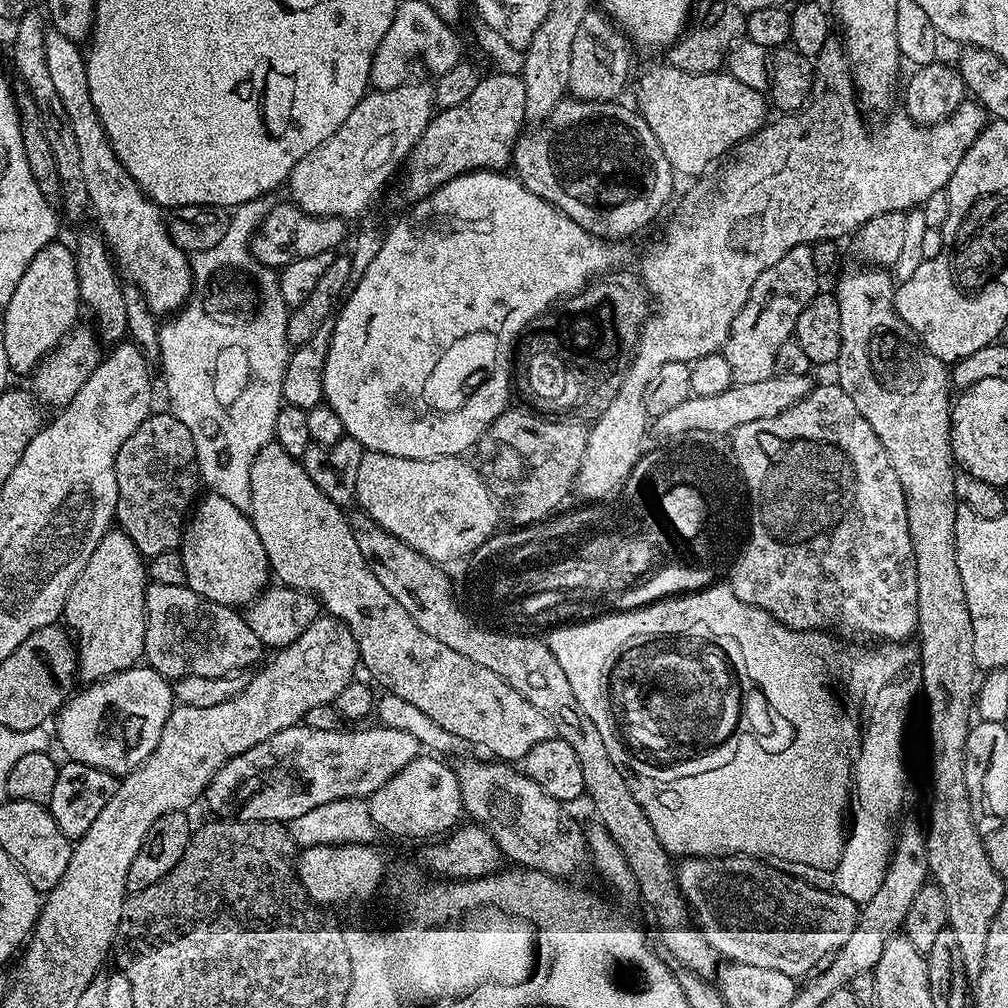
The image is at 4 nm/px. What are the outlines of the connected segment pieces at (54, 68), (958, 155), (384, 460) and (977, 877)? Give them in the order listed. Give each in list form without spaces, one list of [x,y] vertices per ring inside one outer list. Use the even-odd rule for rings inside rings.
[[[54,30],[45,31],[44,45],[46,46],[46,67],[50,70],[50,79],[54,81],[54,87],[58,89],[58,95],[62,98],[62,106],[66,106],[66,114],[70,114],[70,127],[74,129],[74,142],[78,142],[78,155],[82,161],[82,175],[86,181],[90,212],[93,217],[96,215],[95,227],[108,244],[119,271],[125,277],[128,275],[132,279],[129,281],[140,291],[142,298],[146,298],[146,306],[150,306],[153,315],[157,318],[164,318],[169,314],[175,314],[183,308],[184,303],[192,295],[192,261],[189,253],[183,252],[170,238],[166,216],[160,205],[153,202],[136,185],[136,180],[130,178],[122,162],[118,162],[108,141],[106,130],[94,110],[94,102],[90,102],[90,86],[86,82],[86,56],[81,45]]]
[[[829,38],[826,46],[822,46],[820,55],[815,57],[812,92],[808,95],[807,104],[795,114],[781,115],[779,117],[781,120],[776,120],[773,124],[772,121],[765,123],[761,131],[755,132],[754,135],[743,140],[735,149],[731,159],[727,161],[729,164],[721,170],[720,185],[717,188],[708,188],[705,192],[698,193],[693,200],[688,200],[681,206],[680,213],[672,220],[672,226],[640,264],[638,276],[649,297],[654,301],[654,308],[656,304],[656,313],[653,316],[651,313],[639,329],[636,347],[629,366],[624,372],[620,384],[611,393],[612,401],[609,402],[608,409],[603,409],[599,413],[600,428],[596,428],[596,432],[588,432],[589,436],[592,437],[592,444],[588,444],[588,460],[584,462],[584,472],[580,472],[580,488],[584,488],[584,492],[588,492],[588,496],[596,496],[600,501],[611,497],[625,483],[631,474],[632,468],[641,463],[639,460],[640,451],[644,448],[644,435],[647,434],[648,428],[650,432],[650,417],[644,401],[644,395],[648,393],[648,383],[654,378],[654,374],[659,368],[666,366],[666,362],[686,362],[691,365],[692,361],[698,358],[706,358],[706,354],[721,351],[726,338],[730,334],[730,326],[734,322],[734,318],[738,316],[738,310],[742,310],[742,306],[746,306],[746,298],[750,298],[750,290],[754,286],[758,274],[770,270],[770,266],[774,266],[778,262],[778,258],[782,258],[782,254],[794,250],[794,246],[799,244],[811,246],[820,240],[839,241],[840,236],[851,237],[856,229],[861,228],[866,222],[870,222],[870,218],[874,218],[878,214],[907,213],[909,210],[919,209],[926,202],[926,198],[930,198],[930,194],[938,194],[947,189],[954,170],[958,170],[958,162],[962,162],[962,154],[966,154],[966,150],[970,150],[974,138],[978,138],[978,134],[986,123],[986,113],[976,102],[965,102],[960,105],[960,109],[952,116],[927,126],[915,124],[906,114],[896,115],[889,115],[885,119],[889,120],[885,122],[884,129],[877,136],[871,136],[868,133],[868,128],[864,125],[863,120],[865,117],[862,115],[862,109],[858,103],[858,97],[852,82],[852,70],[848,66],[848,57],[844,55],[841,41],[836,38]]]
[[[366,450],[358,465],[355,503],[382,530],[435,564],[448,566],[451,560],[471,557],[500,528],[495,520],[501,509],[479,470],[466,461],[459,456],[411,460]]]
[[[860,266],[857,272],[848,272],[837,282],[836,288],[834,287],[834,295],[838,302],[838,318],[842,321],[842,346],[840,347],[840,356],[836,359],[834,365],[837,376],[835,376],[835,379],[838,381],[840,389],[846,394],[850,394],[850,402],[854,402],[854,406],[858,406],[858,414],[862,414],[862,418],[866,418],[866,422],[870,422],[870,430],[874,430],[874,434],[878,434],[878,442],[882,442],[882,450],[886,450],[886,454],[890,458],[890,466],[894,466],[894,474],[898,474],[898,482],[902,482],[902,490],[906,498],[906,518],[910,526],[910,542],[914,550],[914,562],[918,574],[918,622],[916,623],[915,635],[920,636],[920,644],[918,643],[920,679],[922,681],[922,700],[923,703],[924,700],[928,703],[928,764],[932,767],[932,805],[928,808],[928,828],[926,827],[924,837],[926,858],[928,859],[928,870],[931,879],[940,887],[942,894],[946,894],[948,928],[950,929],[950,936],[952,932],[952,940],[956,943],[957,950],[960,951],[959,967],[963,968],[969,978],[974,978],[978,974],[982,974],[982,958],[986,958],[986,934],[990,931],[990,922],[994,922],[994,916],[998,914],[998,906],[1002,906],[1002,898],[1006,894],[1006,888],[1004,888],[1006,880],[1005,877],[999,876],[990,866],[990,858],[986,858],[984,837],[974,826],[974,814],[970,810],[970,790],[966,790],[966,738],[974,723],[974,705],[978,691],[978,669],[974,660],[974,635],[970,622],[970,612],[967,610],[962,577],[958,572],[958,554],[955,548],[955,514],[958,505],[956,472],[958,473],[958,468],[954,463],[952,454],[952,405],[954,400],[951,395],[948,397],[950,368],[945,361],[939,360],[934,354],[927,352],[919,338],[917,338],[916,333],[910,330],[910,326],[906,326],[906,322],[900,320],[900,315],[896,309],[896,284],[887,271],[876,266]]]

